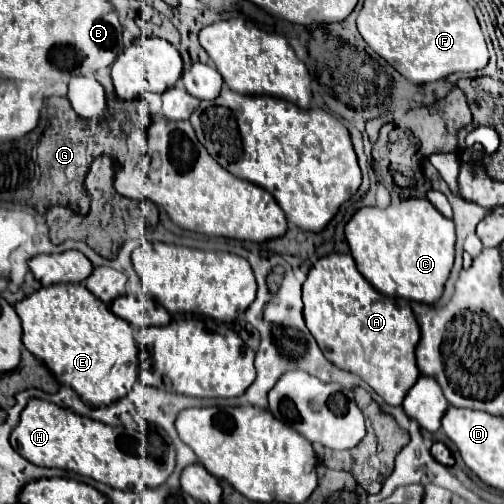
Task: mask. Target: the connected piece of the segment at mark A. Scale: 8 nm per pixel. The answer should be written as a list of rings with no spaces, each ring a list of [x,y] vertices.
[[[338,252],[320,258],[310,268],[302,292],[304,292],[306,326],[316,338],[324,356],[338,368],[360,376],[390,406],[400,406],[404,396],[420,376],[420,370],[416,366],[416,356],[414,356],[414,350],[420,340],[420,326],[410,308],[410,302],[402,298],[388,298],[378,290],[374,290],[364,280],[364,276],[360,276],[360,272],[356,270],[354,258],[350,254],[338,254]]]

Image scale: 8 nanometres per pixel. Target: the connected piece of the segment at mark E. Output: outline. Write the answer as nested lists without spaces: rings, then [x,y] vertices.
[[[52,284],[40,288],[18,302],[14,308],[22,322],[22,342],[26,350],[44,362],[60,384],[70,386],[74,392],[78,392],[86,404],[94,408],[108,406],[132,390],[132,384],[138,378],[138,346],[134,340],[132,324],[114,316],[110,308],[102,300],[94,298],[84,284]]]

